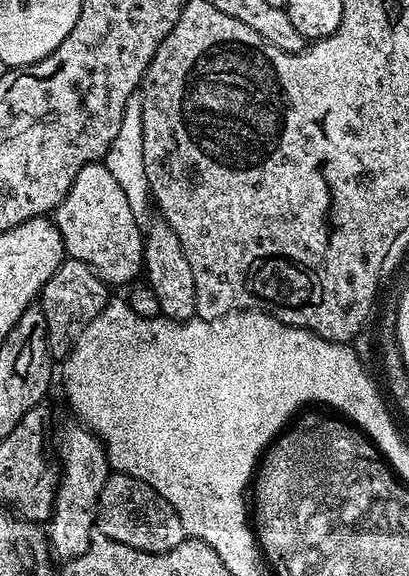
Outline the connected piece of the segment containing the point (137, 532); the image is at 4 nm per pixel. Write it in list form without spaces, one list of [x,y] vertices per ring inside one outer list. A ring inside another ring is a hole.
[[[115,471],[109,472],[98,499],[96,529],[101,537],[109,537],[118,543],[126,543],[126,547],[147,553],[165,553],[186,540],[178,511],[174,511],[174,507],[170,507],[170,503],[166,503],[166,499],[162,499],[154,487],[142,479]]]

